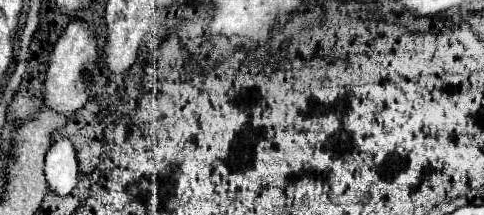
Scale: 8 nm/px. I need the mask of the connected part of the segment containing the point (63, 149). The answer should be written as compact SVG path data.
M60 139L50 145L46 153L46 181L56 195L68 195L78 183L78 161L74 147L68 139Z

